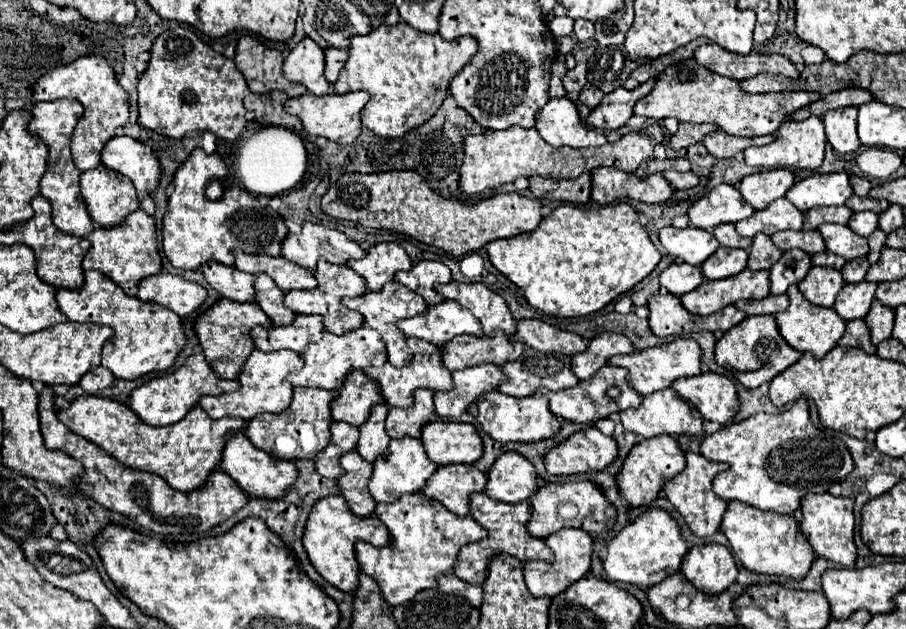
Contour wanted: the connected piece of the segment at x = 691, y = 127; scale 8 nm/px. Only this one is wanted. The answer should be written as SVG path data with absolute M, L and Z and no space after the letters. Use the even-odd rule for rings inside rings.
M679 122L679 130L669 138L669 146L673 150L681 150L681 148L687 148L691 144L697 144L701 142L701 138L709 132L715 132L717 130L717 124L691 124L691 122Z

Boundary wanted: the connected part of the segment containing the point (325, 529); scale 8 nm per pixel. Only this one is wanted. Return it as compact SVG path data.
M331 496L319 500L307 518L307 528L303 534L303 546L307 548L309 560L315 570L335 588L343 592L355 592L359 584L359 562L355 558L355 542L369 542L373 546L385 546L389 542L389 530L377 516L359 518L349 508L343 496Z

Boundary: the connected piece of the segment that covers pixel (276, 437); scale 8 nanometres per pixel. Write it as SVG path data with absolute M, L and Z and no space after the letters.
M295 388L293 402L283 416L255 416L255 420L247 422L247 438L255 448L282 460L303 460L315 458L317 452L325 450L331 442L331 402L339 396L339 392L323 392L321 388Z

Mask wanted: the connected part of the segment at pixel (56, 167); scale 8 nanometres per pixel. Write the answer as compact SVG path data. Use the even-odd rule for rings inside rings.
M75 100L35 102L31 108L31 122L29 122L29 132L33 136L39 136L39 140L43 140L49 148L49 168L41 180L41 194L53 206L55 226L73 236L85 236L85 234L93 232L93 228L95 228L91 216L87 216L87 206L83 204L83 196L81 196L81 188L79 188L81 172L75 168L71 150L69 150L73 130L81 116L83 116L83 106Z

